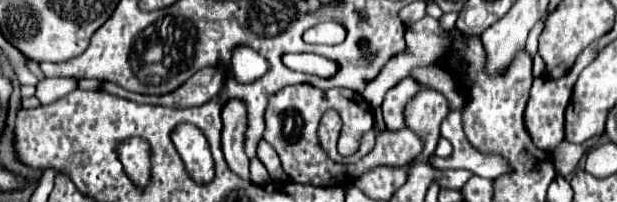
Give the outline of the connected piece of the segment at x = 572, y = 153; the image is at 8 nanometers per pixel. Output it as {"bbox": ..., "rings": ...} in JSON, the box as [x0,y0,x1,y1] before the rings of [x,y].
{"bbox":[552,137,600,176],"rings":[[[600,137],[589,139],[581,145],[563,140],[552,152],[553,164],[558,175],[568,176],[575,171],[581,157],[585,155],[599,140]]]}

